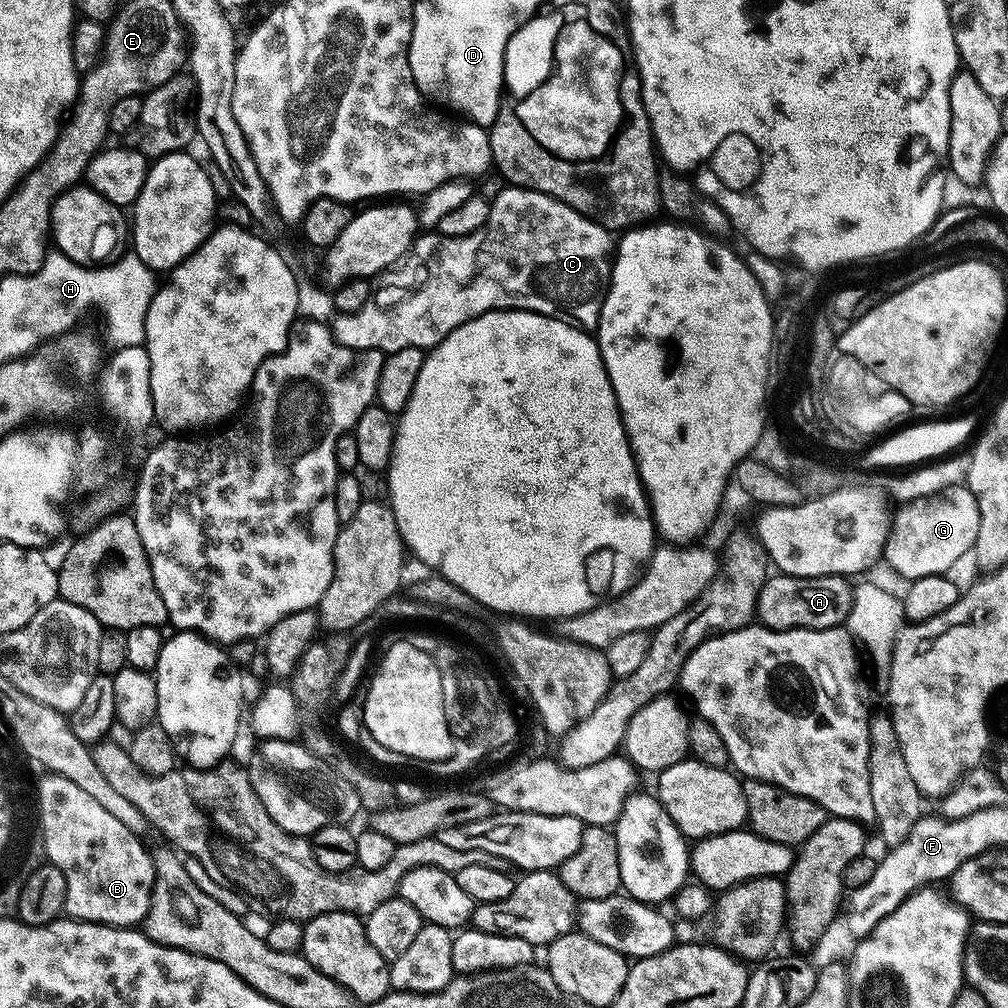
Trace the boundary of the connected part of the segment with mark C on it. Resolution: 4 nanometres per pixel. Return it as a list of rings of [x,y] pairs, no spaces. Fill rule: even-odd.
[[[509,186],[498,194],[496,200],[491,201],[492,209],[490,218],[482,230],[474,230],[474,234],[462,238],[450,238],[439,234],[420,234],[413,240],[411,249],[407,256],[391,269],[390,274],[379,277],[375,285],[372,297],[362,306],[362,310],[337,315],[336,321],[331,321],[330,327],[333,336],[342,346],[350,346],[358,350],[378,350],[385,354],[394,350],[406,350],[407,348],[422,348],[431,350],[441,344],[454,329],[478,318],[487,312],[498,312],[501,310],[523,310],[526,312],[537,312],[543,316],[554,316],[558,320],[566,320],[585,330],[595,330],[600,325],[600,311],[604,302],[604,294],[608,290],[608,282],[612,279],[612,262],[614,252],[614,236],[609,229],[596,223],[590,216],[583,216],[578,210],[574,210],[569,204],[555,200],[541,192],[535,192],[529,188],[514,188]]]

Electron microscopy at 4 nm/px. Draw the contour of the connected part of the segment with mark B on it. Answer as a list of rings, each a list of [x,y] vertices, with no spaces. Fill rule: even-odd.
[[[44,774],[35,791],[43,799],[45,854],[47,863],[58,866],[66,878],[64,911],[73,920],[109,924],[111,928],[131,928],[144,919],[146,901],[152,894],[154,866],[139,835],[131,833],[93,797],[66,777]]]

